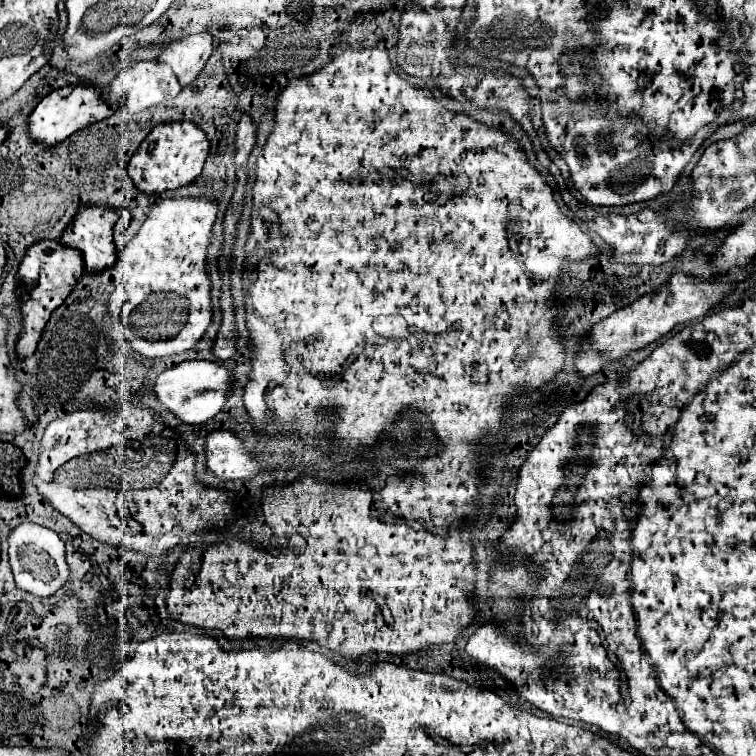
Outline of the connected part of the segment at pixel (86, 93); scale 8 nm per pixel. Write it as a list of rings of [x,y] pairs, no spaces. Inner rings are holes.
[[[64,87],[64,89],[56,89],[50,95],[46,95],[38,107],[30,113],[28,117],[28,137],[32,139],[32,143],[44,145],[44,147],[54,147],[60,141],[68,139],[72,133],[102,121],[106,117],[110,117],[118,107],[110,107],[104,103],[104,99],[100,97],[98,91],[90,89],[90,87]]]

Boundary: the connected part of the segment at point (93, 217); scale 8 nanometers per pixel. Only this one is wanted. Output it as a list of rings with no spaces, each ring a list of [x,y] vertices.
[[[84,207],[66,227],[60,245],[80,251],[86,273],[110,269],[116,261],[112,229],[118,221],[118,211],[106,207]]]

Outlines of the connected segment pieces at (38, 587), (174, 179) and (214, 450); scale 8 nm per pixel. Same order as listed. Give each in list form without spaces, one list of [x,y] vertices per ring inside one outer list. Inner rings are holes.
[[[20,523],[8,533],[8,555],[16,587],[38,597],[50,597],[68,579],[68,565],[64,559],[64,543],[52,531],[36,523]]]
[[[188,121],[164,123],[164,125],[156,125],[148,133],[148,137],[140,143],[138,151],[130,159],[128,171],[134,181],[134,187],[140,193],[154,195],[194,183],[202,173],[206,157],[208,157],[208,139],[200,127]]]
[[[228,429],[206,435],[206,465],[206,471],[218,479],[248,479],[260,471],[260,463]]]

